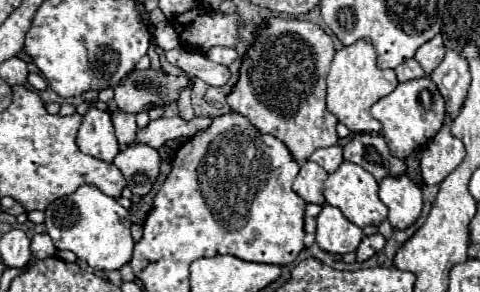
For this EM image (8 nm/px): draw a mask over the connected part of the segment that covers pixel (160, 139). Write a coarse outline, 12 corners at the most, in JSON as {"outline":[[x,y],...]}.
{"outline":[[157,118],[137,128],[137,144],[161,148],[193,138],[211,118]]}

